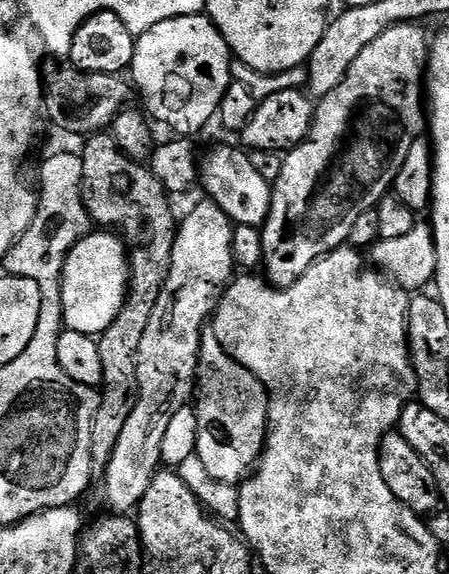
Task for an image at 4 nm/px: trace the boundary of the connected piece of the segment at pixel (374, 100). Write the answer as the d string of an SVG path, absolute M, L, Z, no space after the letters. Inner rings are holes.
M418 22L399 23L396 27L385 29L385 33L381 33L381 37L377 37L377 41L365 45L365 49L361 49L361 53L357 56L357 61L353 61L353 65L349 65L349 73L345 73L345 81L341 81L341 85L337 85L337 89L333 89L333 93L322 96L318 100L315 108L315 120L311 122L311 131L307 134L306 139L302 143L294 144L286 152L283 168L281 169L281 177L277 177L277 181L271 189L271 208L266 223L263 224L261 230L263 233L263 254L265 256L265 278L270 286L278 289L293 285L304 275L317 259L324 257L331 251L335 251L338 247L344 246L348 242L353 225L356 224L357 217L361 213L371 208L378 208L383 196L392 190L395 174L397 169L401 169L405 156L408 155L409 149L413 145L413 141L417 138L415 131L419 127L419 122L424 122L425 115L425 63L424 60L429 55L429 35L422 31Z

